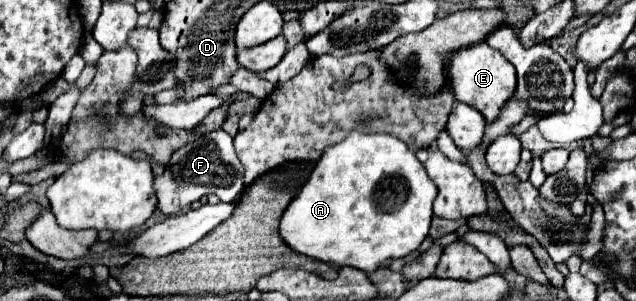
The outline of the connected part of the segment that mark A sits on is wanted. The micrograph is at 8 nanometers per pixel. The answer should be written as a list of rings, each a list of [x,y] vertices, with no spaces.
[[[352,132],[342,142],[324,150],[308,182],[300,190],[300,196],[296,196],[288,212],[284,212],[280,234],[284,234],[286,244],[300,254],[336,266],[354,266],[364,272],[374,272],[384,266],[384,262],[404,258],[420,248],[430,230],[436,194],[438,188],[426,174],[422,162],[396,136]]]

